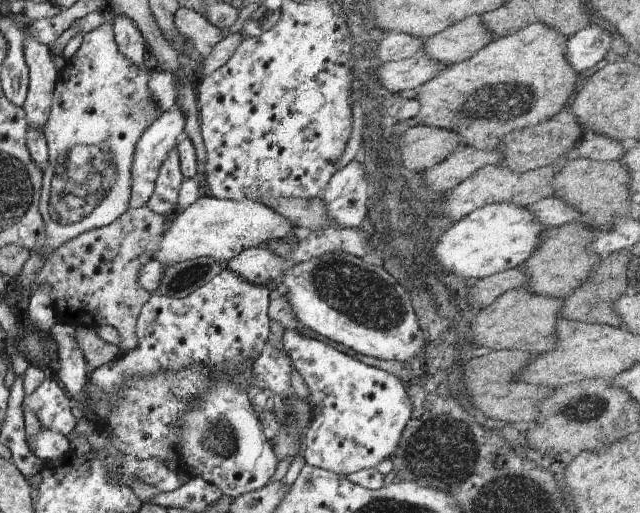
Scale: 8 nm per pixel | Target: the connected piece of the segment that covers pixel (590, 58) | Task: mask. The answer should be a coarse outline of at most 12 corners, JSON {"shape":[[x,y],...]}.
{"shape":[[601,26],[569,36],[566,59],[578,73],[605,58],[615,37]]}

